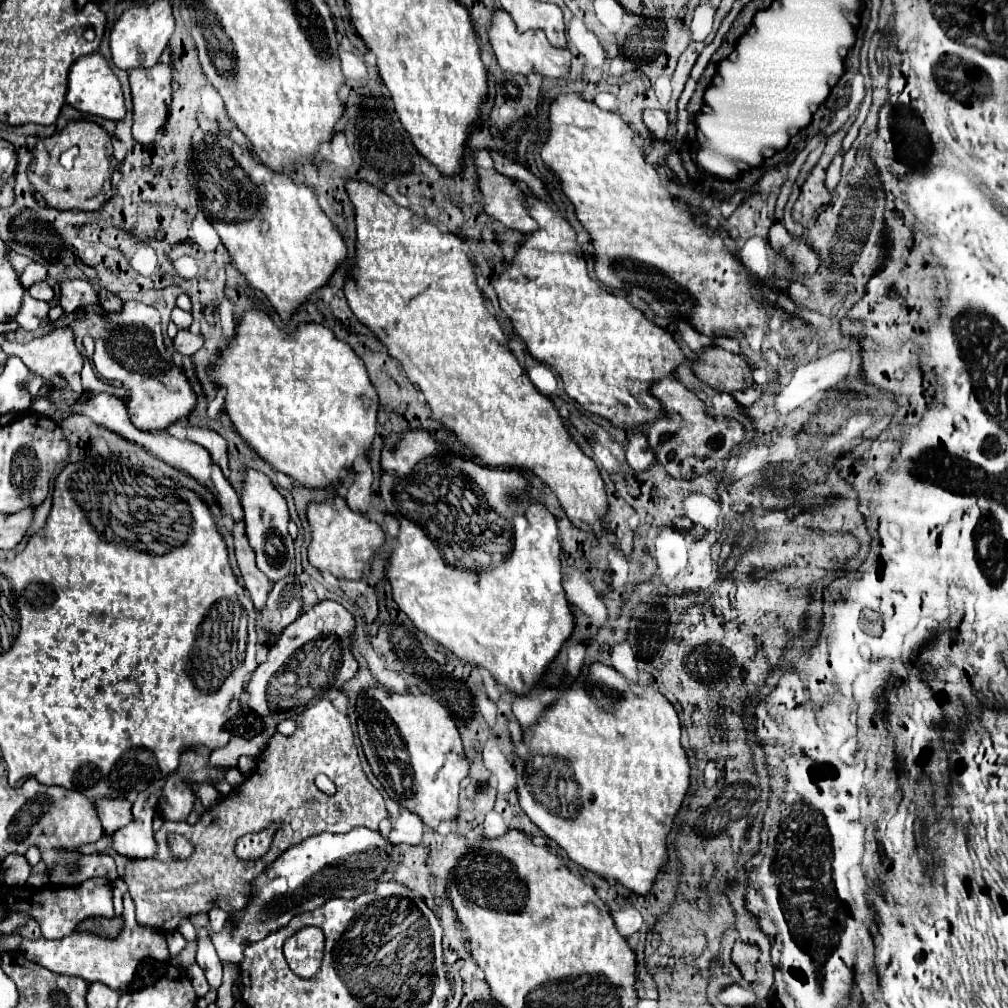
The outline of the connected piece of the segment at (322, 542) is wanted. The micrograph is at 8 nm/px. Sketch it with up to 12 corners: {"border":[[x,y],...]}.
{"border":[[341,496],[307,506],[311,566],[361,580],[385,540]]}

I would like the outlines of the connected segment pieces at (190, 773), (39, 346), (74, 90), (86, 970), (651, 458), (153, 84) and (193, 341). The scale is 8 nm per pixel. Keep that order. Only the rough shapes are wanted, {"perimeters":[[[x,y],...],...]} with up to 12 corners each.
{"perimeters":[[[195,752],[181,756],[179,770],[159,790],[159,816],[187,820],[195,794],[187,778],[209,782],[223,778],[207,764],[191,770]],[[57,328],[31,342],[1,344],[69,408],[85,394],[83,358],[73,330]],[[93,52],[69,70],[67,104],[121,120],[123,92]],[[135,922],[113,940],[73,932],[21,940],[31,962],[123,990],[145,958],[169,962],[165,934]],[[645,434],[627,440],[625,458],[635,472],[655,464]],[[173,66],[129,70],[133,138],[151,144],[167,120]],[[179,330],[173,348],[181,356],[191,356],[203,338],[189,330]]]}

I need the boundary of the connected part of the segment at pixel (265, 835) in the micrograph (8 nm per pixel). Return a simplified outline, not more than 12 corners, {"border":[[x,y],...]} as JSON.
{"border":[[275,826],[247,834],[237,842],[241,860],[261,858],[273,840]]}

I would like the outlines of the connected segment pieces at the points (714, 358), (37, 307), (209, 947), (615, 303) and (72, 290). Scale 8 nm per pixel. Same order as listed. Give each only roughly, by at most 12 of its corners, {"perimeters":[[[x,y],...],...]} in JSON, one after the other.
{"perimeters":[[[717,346],[695,358],[701,382],[731,394],[753,384],[745,360]],[[29,294],[21,302],[17,322],[25,332],[39,328],[49,304]],[[199,932],[197,964],[211,990],[223,982],[223,966],[207,932]],[[519,244],[501,310],[567,396],[621,428],[683,354],[591,280],[579,248]],[[83,280],[63,282],[59,306],[75,312],[99,304],[97,290]]]}

